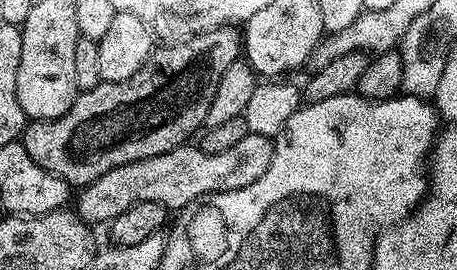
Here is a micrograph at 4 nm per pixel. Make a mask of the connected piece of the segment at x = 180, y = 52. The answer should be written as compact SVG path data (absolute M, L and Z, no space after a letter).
M231 23L222 25L220 29L214 29L208 33L198 33L197 36L190 37L188 41L160 44L148 57L146 63L139 68L137 75L133 75L124 81L100 81L97 87L82 90L79 96L75 98L73 107L69 111L65 111L65 115L61 115L55 121L31 121L27 128L24 129L21 138L25 151L29 151L29 155L33 155L35 162L41 167L45 167L45 171L65 179L68 185L72 187L92 185L94 181L101 179L101 175L105 175L105 171L113 171L113 167L121 167L125 163L133 163L137 159L149 159L153 155L165 155L165 151L173 151L178 145L184 144L188 139L191 139L191 136L194 138L204 128L209 115L209 107L213 103L213 95L217 95L217 83L221 83L221 75L225 75L225 70L229 68L229 63L240 60L240 57L241 33Z

